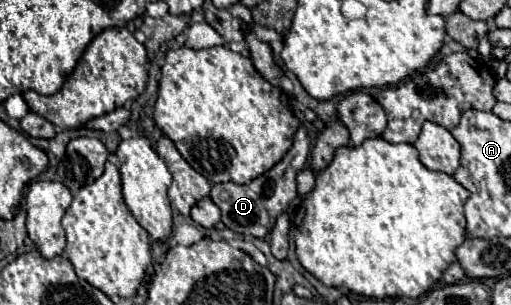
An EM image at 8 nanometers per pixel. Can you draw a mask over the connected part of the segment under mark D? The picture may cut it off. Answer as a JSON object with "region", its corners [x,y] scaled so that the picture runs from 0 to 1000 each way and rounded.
{"region":[[[583,416],[575,436],[575,469],[560,515],[536,541],[536,554],[513,567],[513,580],[501,580],[485,607],[466,607],[466,600],[427,600],[415,613],[415,659],[431,679],[434,692],[434,731],[474,770],[497,770],[517,784],[528,751],[540,731],[540,711],[564,685],[568,659],[579,646],[579,574],[603,541],[603,502],[607,502],[607,456],[599,416]]]}

